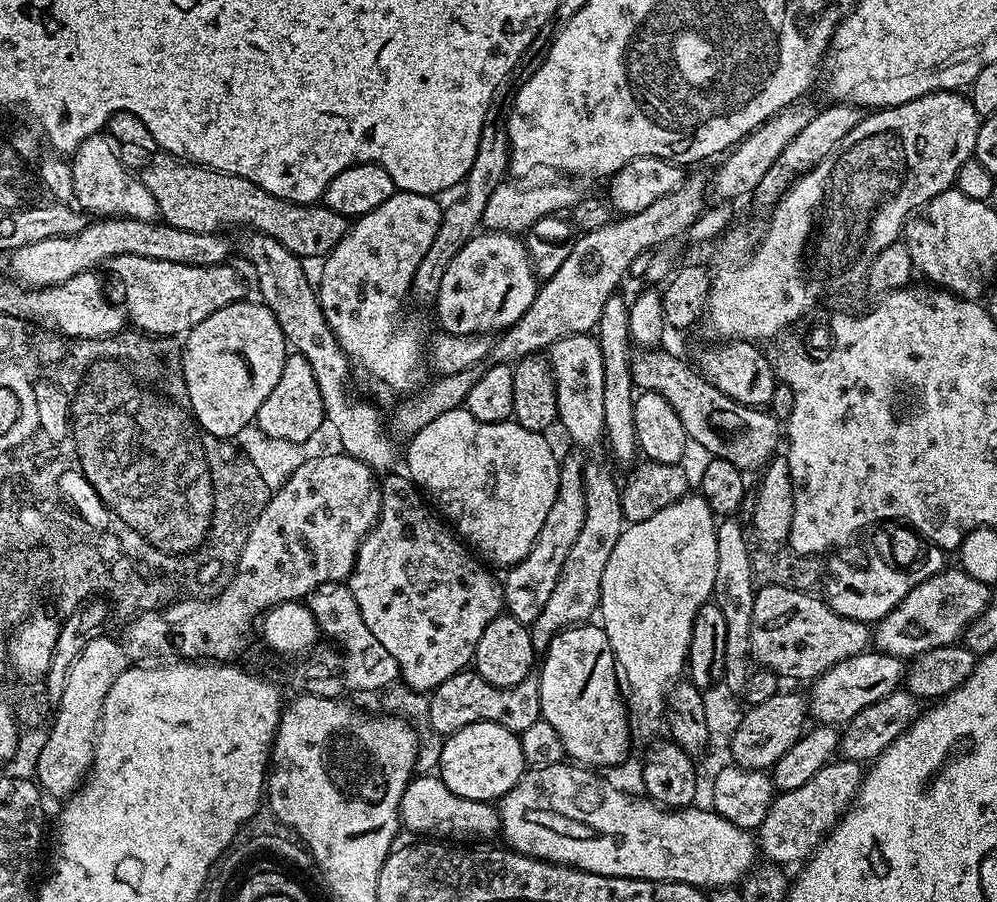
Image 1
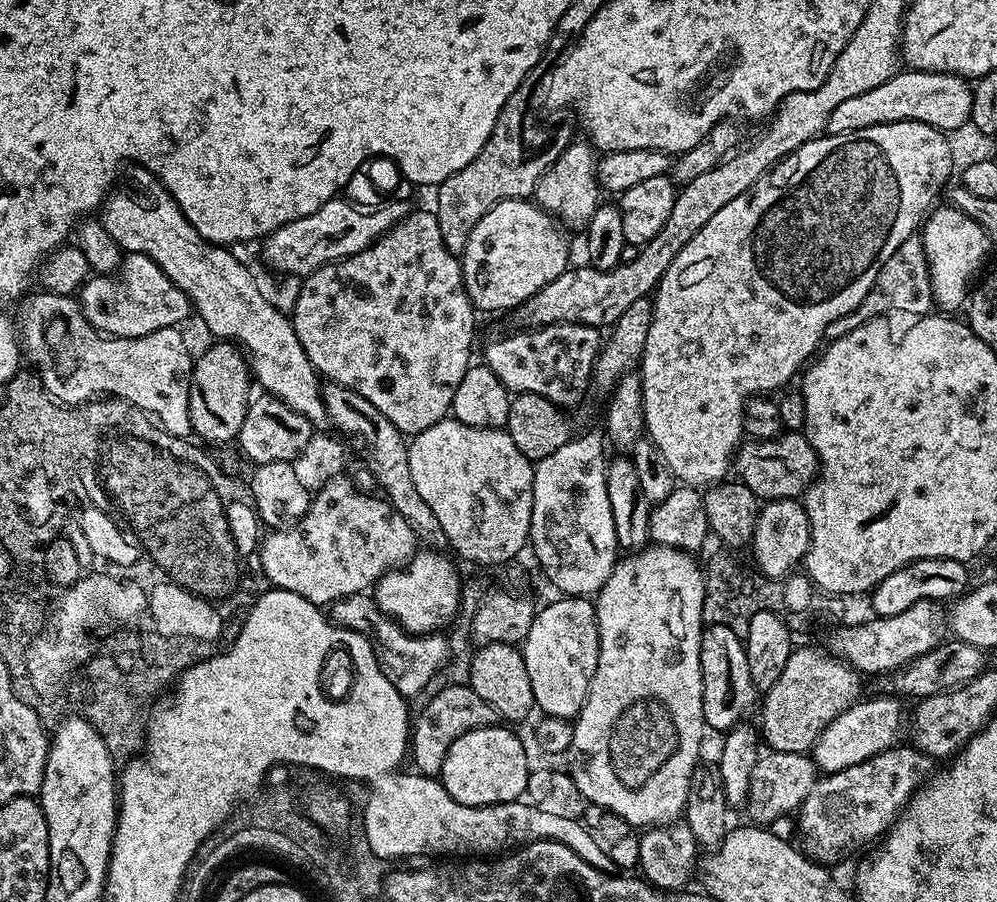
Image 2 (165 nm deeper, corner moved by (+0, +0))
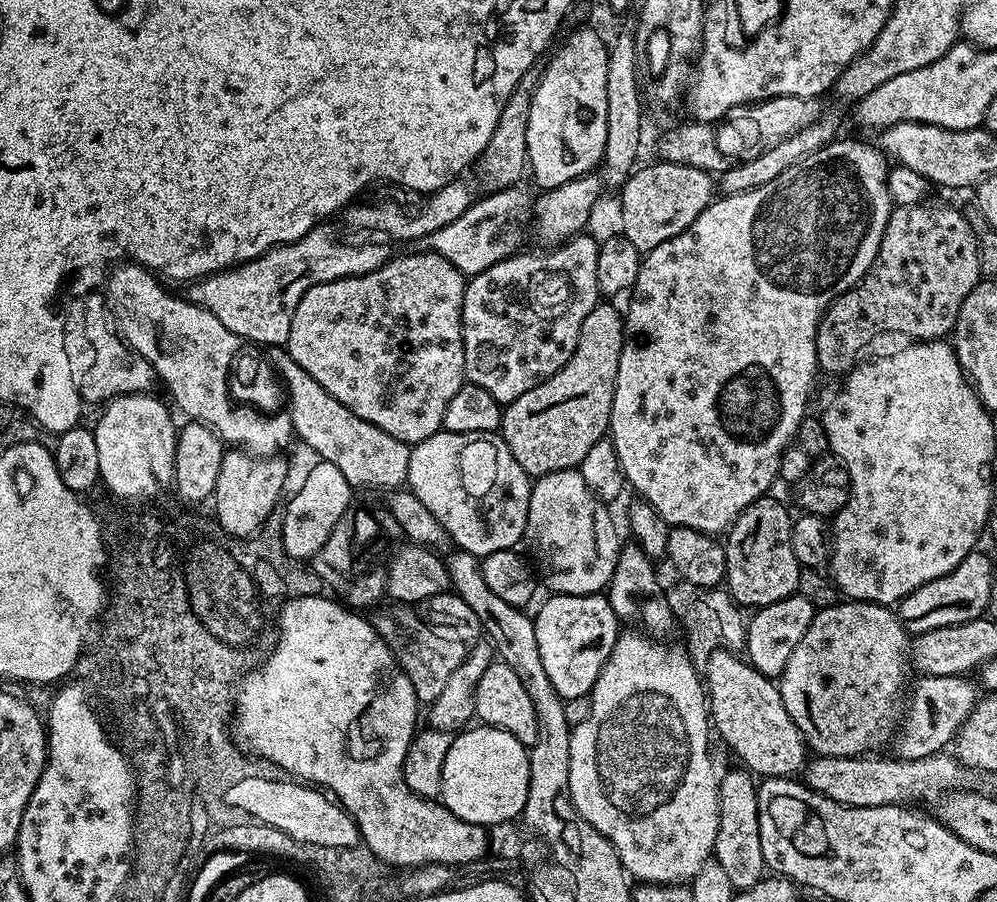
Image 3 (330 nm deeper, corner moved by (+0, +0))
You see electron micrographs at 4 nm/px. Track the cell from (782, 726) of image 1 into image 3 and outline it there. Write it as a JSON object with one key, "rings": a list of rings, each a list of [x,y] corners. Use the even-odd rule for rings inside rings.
{"rings":[[[845,599],[829,608],[822,608],[817,611],[816,617],[810,622],[810,630],[802,634],[802,642],[794,646],[794,654],[790,654],[790,662],[786,662],[786,670],[778,678],[778,687],[782,694],[782,702],[786,706],[786,714],[794,718],[794,726],[802,734],[805,745],[813,748],[816,756],[862,756],[865,755],[875,744],[880,744],[888,736],[888,727],[892,724],[892,707],[896,699],[905,691],[904,688],[904,655],[907,657],[910,652],[910,636],[905,632],[904,624],[900,621],[899,615],[891,607],[883,604],[867,604],[865,600]]]}

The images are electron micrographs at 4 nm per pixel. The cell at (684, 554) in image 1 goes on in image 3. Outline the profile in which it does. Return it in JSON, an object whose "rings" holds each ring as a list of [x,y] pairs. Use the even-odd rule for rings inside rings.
{"rings":[[[628,630],[632,632],[621,631],[614,642],[614,650],[610,650],[610,658],[602,666],[602,670],[598,674],[598,678],[594,682],[594,686],[590,691],[590,718],[586,718],[586,722],[582,722],[577,728],[572,729],[572,737],[570,738],[570,782],[568,789],[570,790],[570,798],[573,806],[576,807],[576,812],[583,820],[590,822],[590,826],[594,830],[598,830],[605,838],[609,840],[614,846],[614,850],[618,854],[618,858],[622,862],[625,873],[633,881],[643,882],[646,884],[683,884],[691,881],[694,874],[698,874],[698,866],[702,866],[702,862],[708,860],[714,852],[716,846],[716,835],[718,834],[718,790],[720,789],[720,782],[718,779],[718,771],[712,765],[712,756],[708,753],[708,732],[710,736],[710,713],[706,701],[706,685],[702,679],[701,673],[698,671],[697,665],[694,663],[691,656],[683,647],[667,648],[667,643],[661,642],[659,639],[651,636],[645,636],[639,630]]]}

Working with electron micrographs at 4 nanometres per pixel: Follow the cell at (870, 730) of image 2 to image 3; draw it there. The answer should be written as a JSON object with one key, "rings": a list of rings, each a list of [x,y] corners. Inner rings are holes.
{"rings":[[[967,675],[962,676],[925,676],[907,693],[908,713],[904,725],[896,736],[895,755],[902,760],[917,760],[934,756],[945,751],[953,743],[958,730],[970,718],[978,699],[978,688]]]}

